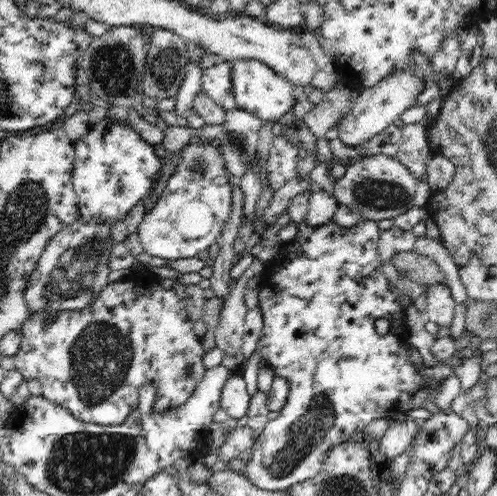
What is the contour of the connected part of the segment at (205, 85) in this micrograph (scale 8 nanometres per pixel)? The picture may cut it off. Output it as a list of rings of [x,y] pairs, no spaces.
[[[222,60],[204,70],[201,88],[211,100],[226,111],[236,109],[228,61]]]

